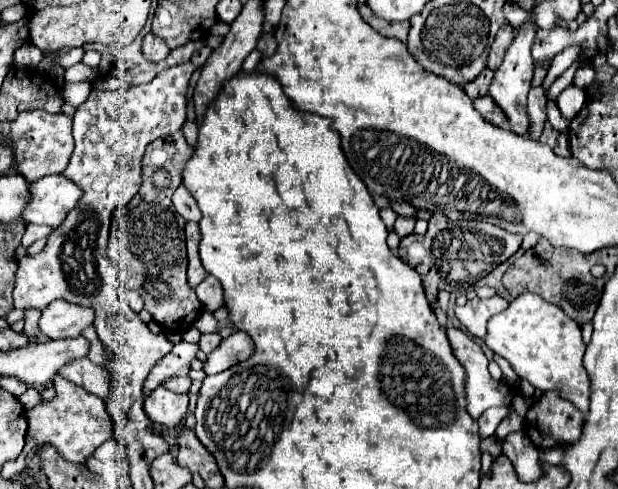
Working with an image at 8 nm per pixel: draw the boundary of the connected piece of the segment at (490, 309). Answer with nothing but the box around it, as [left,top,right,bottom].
[454,294,508,338]

